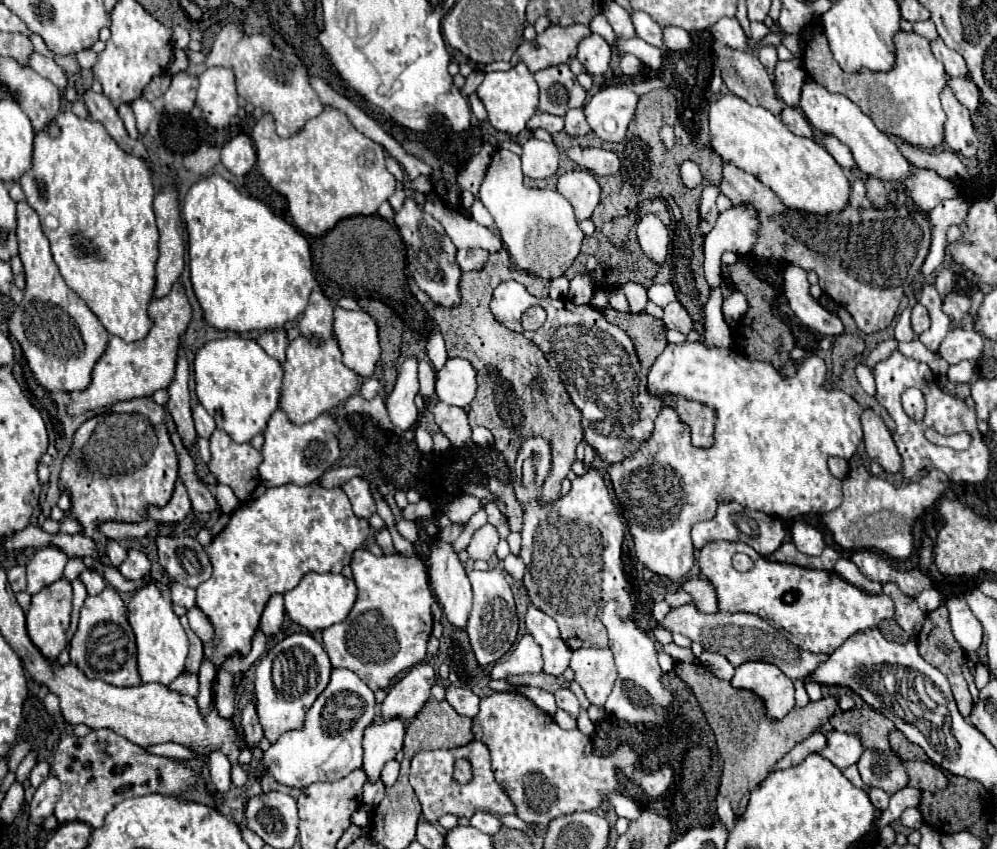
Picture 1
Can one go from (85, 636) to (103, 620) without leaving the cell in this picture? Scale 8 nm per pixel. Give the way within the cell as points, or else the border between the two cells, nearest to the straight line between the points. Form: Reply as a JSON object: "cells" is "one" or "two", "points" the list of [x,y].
{"cells":"one","points":[[87,618]]}

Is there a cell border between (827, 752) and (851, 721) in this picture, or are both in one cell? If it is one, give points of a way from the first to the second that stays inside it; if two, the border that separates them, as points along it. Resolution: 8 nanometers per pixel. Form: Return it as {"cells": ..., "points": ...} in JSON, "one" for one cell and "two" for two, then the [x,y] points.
{"cells":"two","points":[[835,729],[839,732],[858,734],[860,737],[862,737],[864,749]]}

